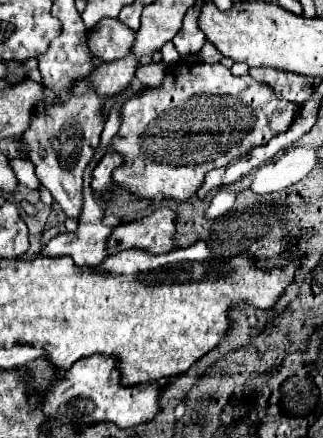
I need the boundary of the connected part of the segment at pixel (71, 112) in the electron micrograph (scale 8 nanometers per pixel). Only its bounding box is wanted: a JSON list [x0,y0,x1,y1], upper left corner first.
[22,91,104,219]

